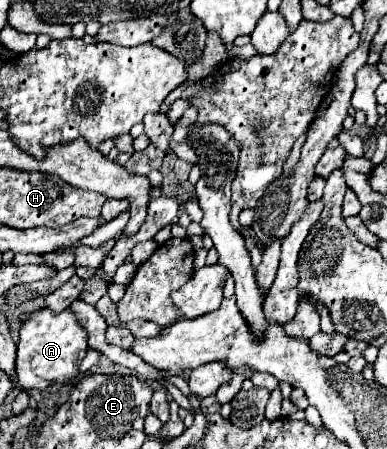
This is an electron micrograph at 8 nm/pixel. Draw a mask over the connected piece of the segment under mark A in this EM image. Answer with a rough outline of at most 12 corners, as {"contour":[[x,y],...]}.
{"contour":[[36,310],[20,328],[26,390],[70,382],[86,356],[72,310]]}

